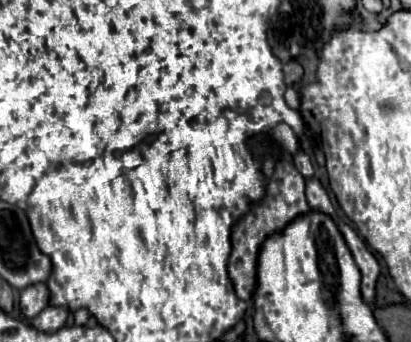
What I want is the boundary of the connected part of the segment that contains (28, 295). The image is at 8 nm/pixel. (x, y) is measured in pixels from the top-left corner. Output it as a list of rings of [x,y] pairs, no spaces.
[[[31,284],[29,288],[23,288],[21,290],[19,308],[21,308],[21,314],[25,318],[31,320],[43,308],[47,308],[47,304],[49,304],[49,290],[47,290],[45,284]]]

